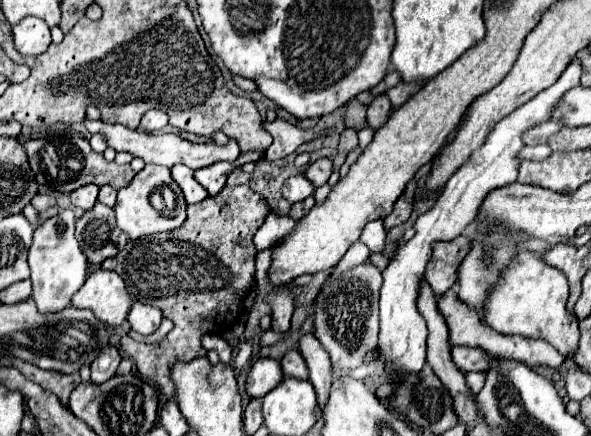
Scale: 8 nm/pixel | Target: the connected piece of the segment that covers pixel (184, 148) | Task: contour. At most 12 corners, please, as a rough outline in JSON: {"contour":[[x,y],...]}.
{"contour":[[84,118],[108,146],[146,164],[172,168],[234,162],[236,140],[226,146],[194,144],[176,134],[146,134]]}

